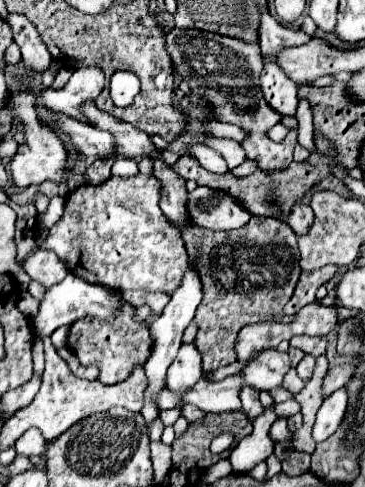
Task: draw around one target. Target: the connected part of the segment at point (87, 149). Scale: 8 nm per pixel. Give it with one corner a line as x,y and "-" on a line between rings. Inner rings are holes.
55,113
55,119
59,121
63,133
69,135
69,139
73,141
73,145
79,149
81,155
93,155
112,167
117,157
117,145
109,131
101,131
93,125
79,123
63,113

